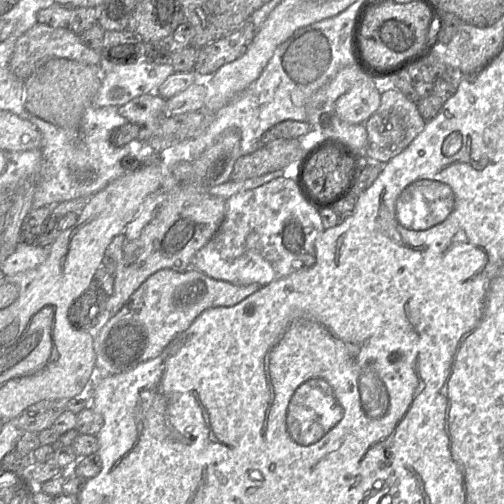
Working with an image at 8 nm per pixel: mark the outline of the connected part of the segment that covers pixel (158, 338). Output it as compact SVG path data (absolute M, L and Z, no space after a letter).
M192 267L184 272L169 269L155 272L132 294L121 310L95 332L96 378L129 371L157 357L202 312L212 307L234 306L261 287L256 283L234 284L216 280Z

